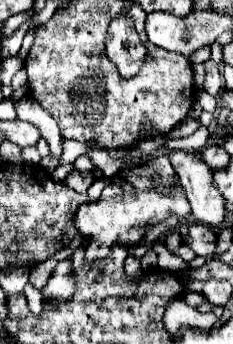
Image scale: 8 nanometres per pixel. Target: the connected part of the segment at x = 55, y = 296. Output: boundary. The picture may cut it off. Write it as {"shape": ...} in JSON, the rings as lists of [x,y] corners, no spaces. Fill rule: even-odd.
{"shape":[[[64,259],[54,269],[50,281],[42,289],[42,295],[46,297],[48,303],[58,305],[58,303],[64,303],[66,299],[70,299],[72,293],[74,293],[74,267],[72,267],[70,259]]]}

